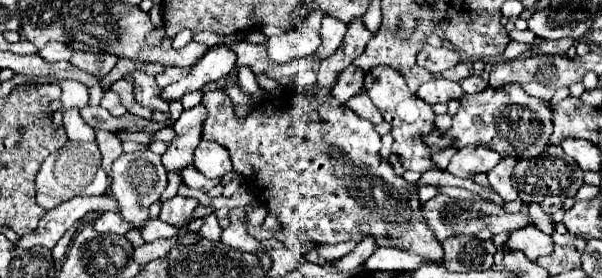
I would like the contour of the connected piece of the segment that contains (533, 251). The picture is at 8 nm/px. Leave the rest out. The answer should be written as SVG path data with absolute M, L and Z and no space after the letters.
M524 227L510 233L506 241L508 249L520 249L530 261L536 261L548 253L554 253L554 241L550 235L542 233L536 227Z

